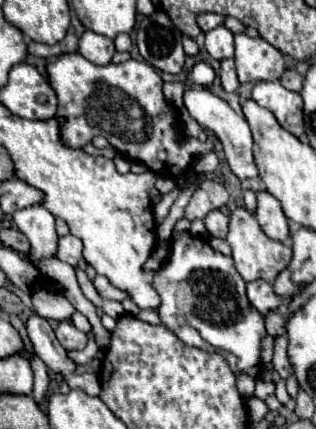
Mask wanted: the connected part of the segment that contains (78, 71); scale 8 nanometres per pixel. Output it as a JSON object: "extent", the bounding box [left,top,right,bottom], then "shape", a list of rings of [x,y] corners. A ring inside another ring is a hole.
{"extent":[46,53,214,179],"shape":[[[62,53],[46,65],[52,89],[58,95],[60,141],[70,149],[80,149],[94,137],[102,135],[108,143],[132,161],[144,163],[158,175],[178,179],[190,161],[214,149],[214,139],[206,143],[176,135],[174,109],[162,95],[162,79],[148,63],[130,59],[114,65],[94,65],[80,53]]]}

